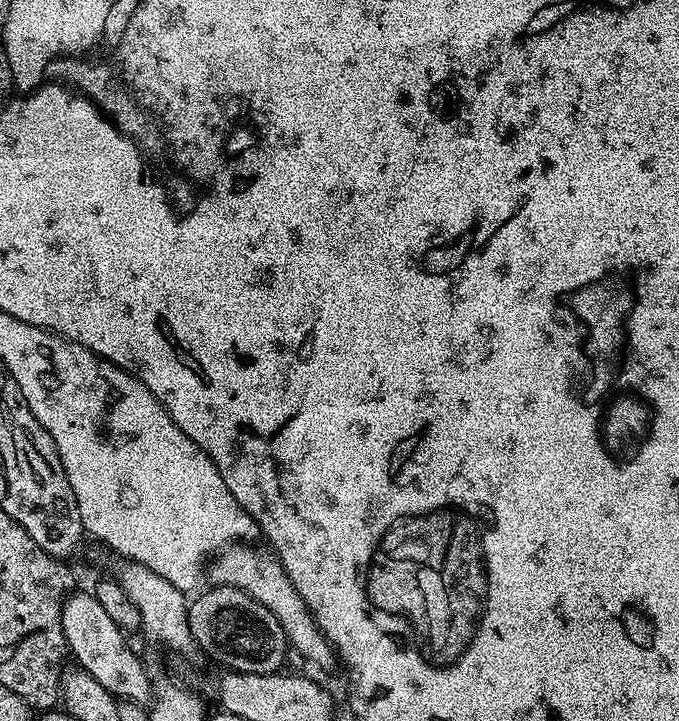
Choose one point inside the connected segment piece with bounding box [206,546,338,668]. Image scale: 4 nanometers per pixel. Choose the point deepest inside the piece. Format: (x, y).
(259, 573)

